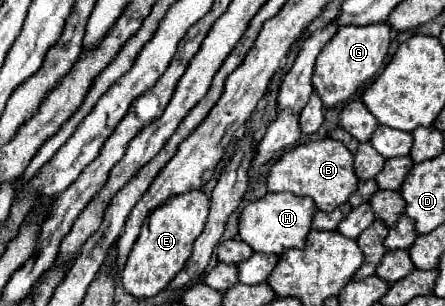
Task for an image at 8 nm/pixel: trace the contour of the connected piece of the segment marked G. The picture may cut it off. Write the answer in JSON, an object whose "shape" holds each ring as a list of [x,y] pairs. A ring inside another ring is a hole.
{"shape":[[[385,22],[371,26],[345,26],[331,38],[331,42],[317,56],[315,72],[311,78],[313,88],[323,100],[323,106],[327,110],[347,102],[359,88],[365,88],[377,76],[387,56],[389,42],[391,42],[391,28]]]}

